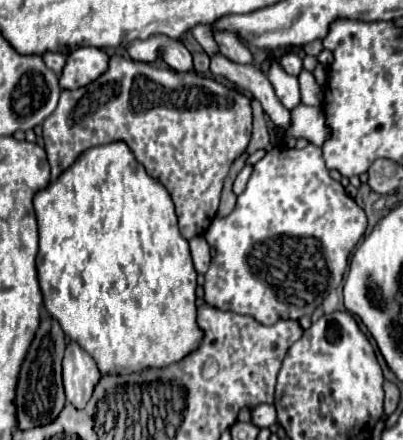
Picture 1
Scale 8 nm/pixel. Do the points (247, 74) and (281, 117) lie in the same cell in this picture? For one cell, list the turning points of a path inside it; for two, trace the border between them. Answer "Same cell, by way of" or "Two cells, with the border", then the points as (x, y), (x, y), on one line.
Same cell, by way of (263, 89), (271, 99)

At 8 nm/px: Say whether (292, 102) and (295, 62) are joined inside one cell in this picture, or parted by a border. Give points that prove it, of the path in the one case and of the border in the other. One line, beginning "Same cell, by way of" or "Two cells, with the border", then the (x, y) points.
Two cells, with the border (275, 58), (279, 62), (279, 65), (283, 68), (283, 71), (286, 71), (289, 75), (294, 75), (295, 77), (298, 77)

